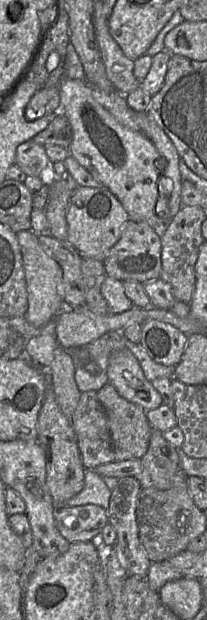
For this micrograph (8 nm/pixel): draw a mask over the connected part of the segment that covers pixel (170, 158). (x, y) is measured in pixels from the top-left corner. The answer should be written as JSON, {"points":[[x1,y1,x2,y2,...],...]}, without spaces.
{"points":[[136,112,137,124,156,147,159,158,159,197,155,211,164,222,170,222,181,209,182,177,179,169,180,156,165,131,146,112]]}

